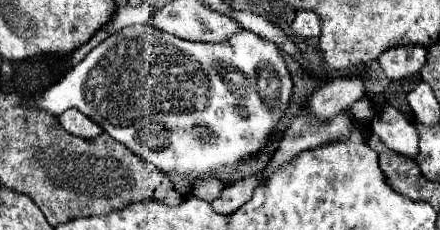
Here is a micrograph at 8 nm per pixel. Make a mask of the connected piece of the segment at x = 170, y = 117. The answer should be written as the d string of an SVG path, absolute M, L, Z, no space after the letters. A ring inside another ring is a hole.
M131 25L97 45L45 93L23 99L23 105L45 111L53 117L59 117L69 107L75 107L101 125L101 129L115 141L123 143L135 155L139 153L151 163L155 163L155 159L195 161L199 167L193 167L193 173L191 167L185 167L185 177L199 179L211 175L223 165L241 165L253 159L265 147L275 129L275 121L281 119L287 109L291 89L293 81L279 47L253 31L243 29L229 41L221 43L195 43L167 35L151 25ZM215 159L221 159L219 167L213 163Z

